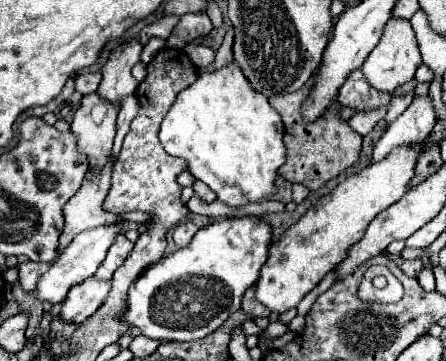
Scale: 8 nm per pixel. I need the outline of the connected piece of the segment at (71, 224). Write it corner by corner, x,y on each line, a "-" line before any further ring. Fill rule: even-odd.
112,159
100,171
98,177
86,179
84,185
78,189
78,193
64,205
64,229
58,239
58,253
62,253
70,245
74,235
78,235
80,231
94,229
100,225
114,225
130,217
130,215
108,213
102,207
110,189
110,173
112,173

